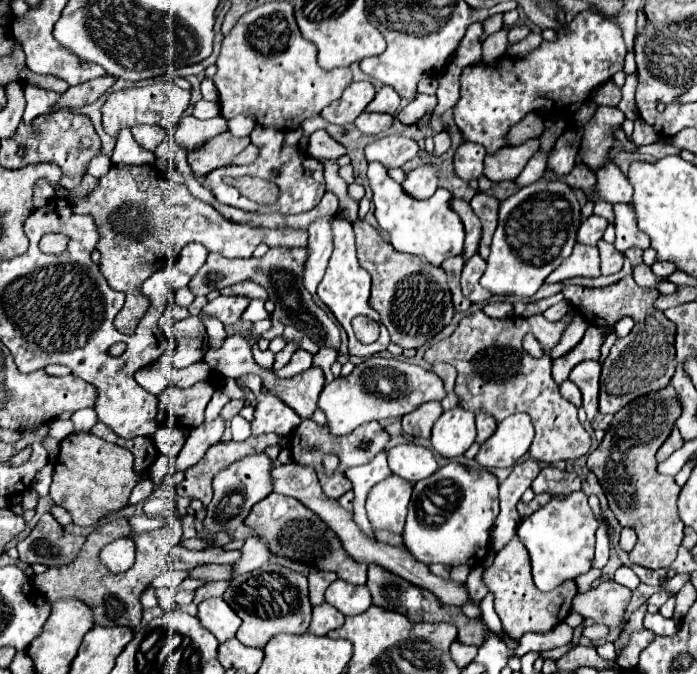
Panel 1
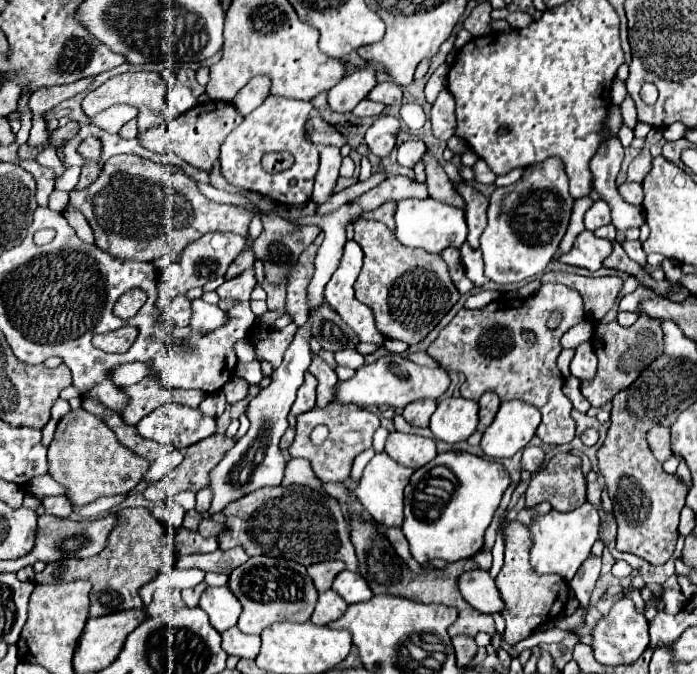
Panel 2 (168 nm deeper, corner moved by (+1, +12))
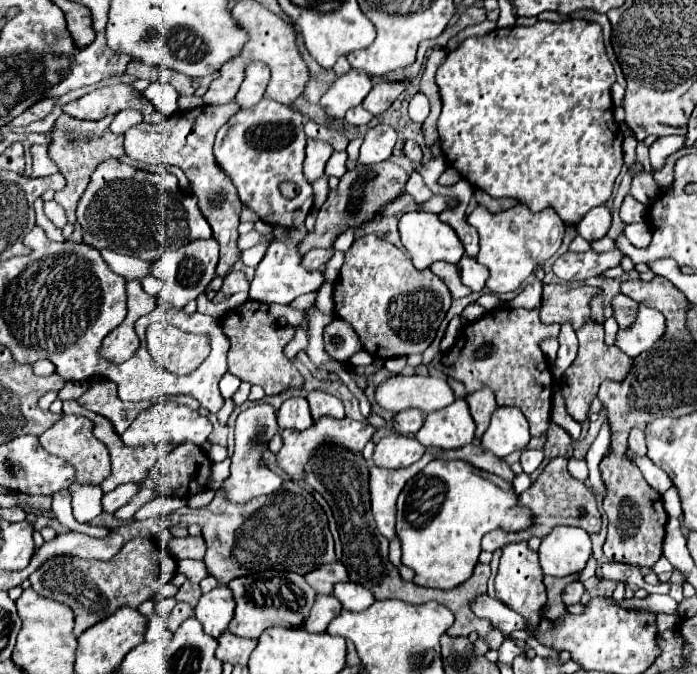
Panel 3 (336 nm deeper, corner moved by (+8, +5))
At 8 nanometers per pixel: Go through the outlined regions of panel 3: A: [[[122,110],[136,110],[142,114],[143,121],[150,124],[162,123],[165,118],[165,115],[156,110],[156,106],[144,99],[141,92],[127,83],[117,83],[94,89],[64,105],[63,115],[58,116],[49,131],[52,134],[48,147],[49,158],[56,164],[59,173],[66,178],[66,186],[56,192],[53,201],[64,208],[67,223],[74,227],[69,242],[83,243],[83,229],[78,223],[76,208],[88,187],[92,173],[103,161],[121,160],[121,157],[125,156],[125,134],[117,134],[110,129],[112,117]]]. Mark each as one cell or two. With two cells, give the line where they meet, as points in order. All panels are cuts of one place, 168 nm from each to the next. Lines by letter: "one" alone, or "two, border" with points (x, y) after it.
A: two, border (63, 114), (65, 113), (74, 118), (92, 120), (97, 120), (106, 115), (111, 117)

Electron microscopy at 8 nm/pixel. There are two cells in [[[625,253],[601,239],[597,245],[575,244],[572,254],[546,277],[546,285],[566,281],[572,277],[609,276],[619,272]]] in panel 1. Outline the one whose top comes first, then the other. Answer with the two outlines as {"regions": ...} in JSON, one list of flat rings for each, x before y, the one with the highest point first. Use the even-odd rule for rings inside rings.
{"regions":[[[604,239,597,243,597,248,601,259,601,275,609,276,619,272,626,258,625,253,616,250,613,244,608,243]],[[575,244,572,254,546,277,546,285,566,281,572,277,596,278,601,275,601,259,597,245]]]}

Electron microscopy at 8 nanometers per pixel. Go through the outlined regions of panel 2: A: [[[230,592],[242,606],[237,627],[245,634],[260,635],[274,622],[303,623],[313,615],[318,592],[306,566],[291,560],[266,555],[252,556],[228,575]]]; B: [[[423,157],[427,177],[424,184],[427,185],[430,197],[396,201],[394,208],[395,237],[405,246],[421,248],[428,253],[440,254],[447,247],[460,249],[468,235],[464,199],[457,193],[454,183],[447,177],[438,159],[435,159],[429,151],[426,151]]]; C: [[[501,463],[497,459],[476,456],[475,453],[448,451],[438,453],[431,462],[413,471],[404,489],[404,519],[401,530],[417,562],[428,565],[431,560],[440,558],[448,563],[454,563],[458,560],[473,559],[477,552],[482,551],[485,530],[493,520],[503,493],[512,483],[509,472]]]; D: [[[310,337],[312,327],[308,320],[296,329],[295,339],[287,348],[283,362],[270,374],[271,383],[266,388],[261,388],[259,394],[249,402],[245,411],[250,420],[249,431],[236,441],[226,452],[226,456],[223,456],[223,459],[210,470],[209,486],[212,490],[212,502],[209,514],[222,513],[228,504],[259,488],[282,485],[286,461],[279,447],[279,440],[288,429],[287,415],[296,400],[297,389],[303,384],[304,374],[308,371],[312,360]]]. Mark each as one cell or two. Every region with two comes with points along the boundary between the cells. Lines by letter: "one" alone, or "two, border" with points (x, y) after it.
A: one
B: two, border (429, 197), (455, 205), (463, 210)
C: one
D: one

